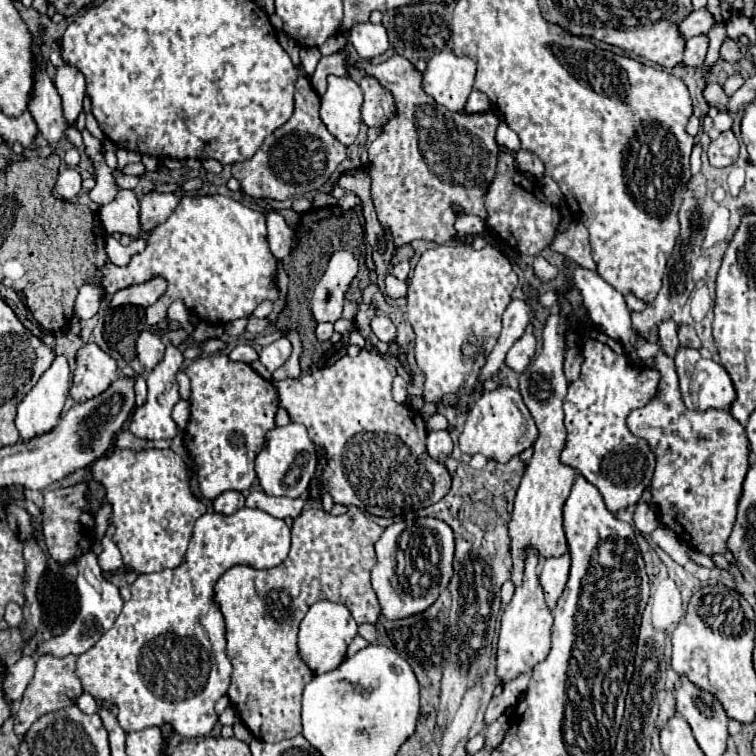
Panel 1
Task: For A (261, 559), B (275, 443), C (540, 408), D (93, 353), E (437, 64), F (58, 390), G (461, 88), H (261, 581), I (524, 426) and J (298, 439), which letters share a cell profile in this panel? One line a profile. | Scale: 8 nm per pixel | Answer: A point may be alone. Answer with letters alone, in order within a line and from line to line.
A
B J
C
D
E G
F
H
I

